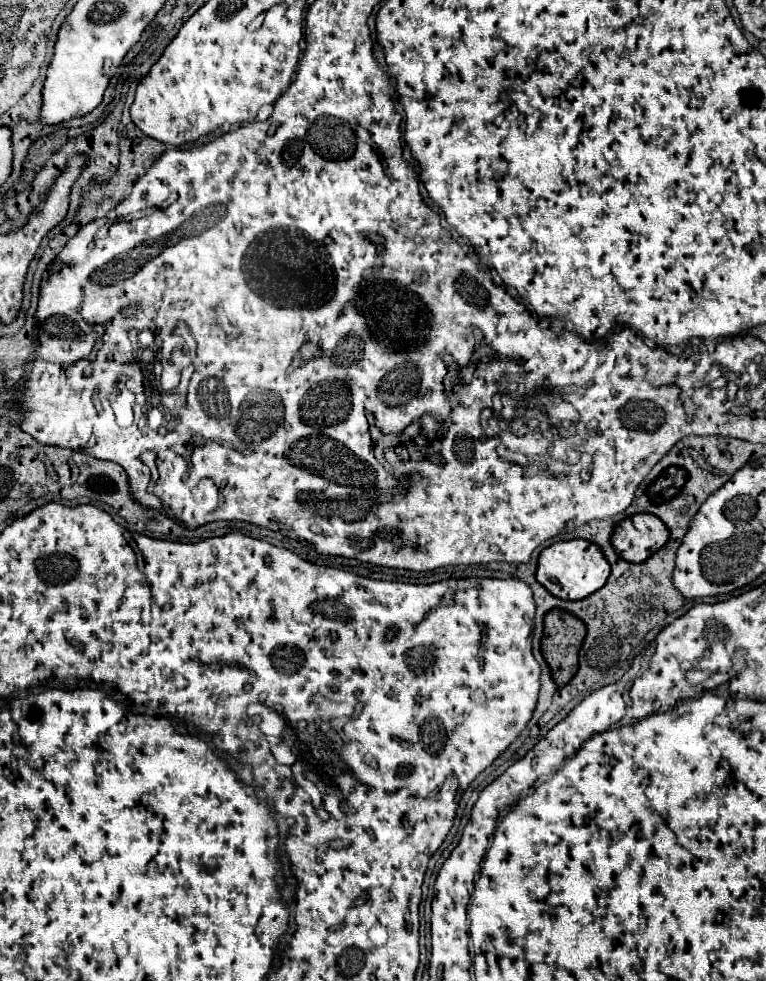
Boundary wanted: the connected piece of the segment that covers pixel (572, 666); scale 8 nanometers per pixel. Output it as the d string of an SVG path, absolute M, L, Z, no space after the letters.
M552 610L544 618L542 656L550 666L552 680L558 688L566 686L578 670L578 650L586 636L582 620L564 610Z

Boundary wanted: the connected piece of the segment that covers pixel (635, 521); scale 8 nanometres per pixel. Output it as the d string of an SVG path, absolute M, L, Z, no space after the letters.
M632 514L620 520L610 536L616 554L626 562L644 562L662 548L670 532L664 522L652 514Z

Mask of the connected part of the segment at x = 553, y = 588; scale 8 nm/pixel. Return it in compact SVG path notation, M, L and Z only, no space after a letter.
M568 540L556 542L540 552L536 580L556 598L560 600L582 600L594 590L600 590L610 576L610 564L606 562L604 554L586 540Z

